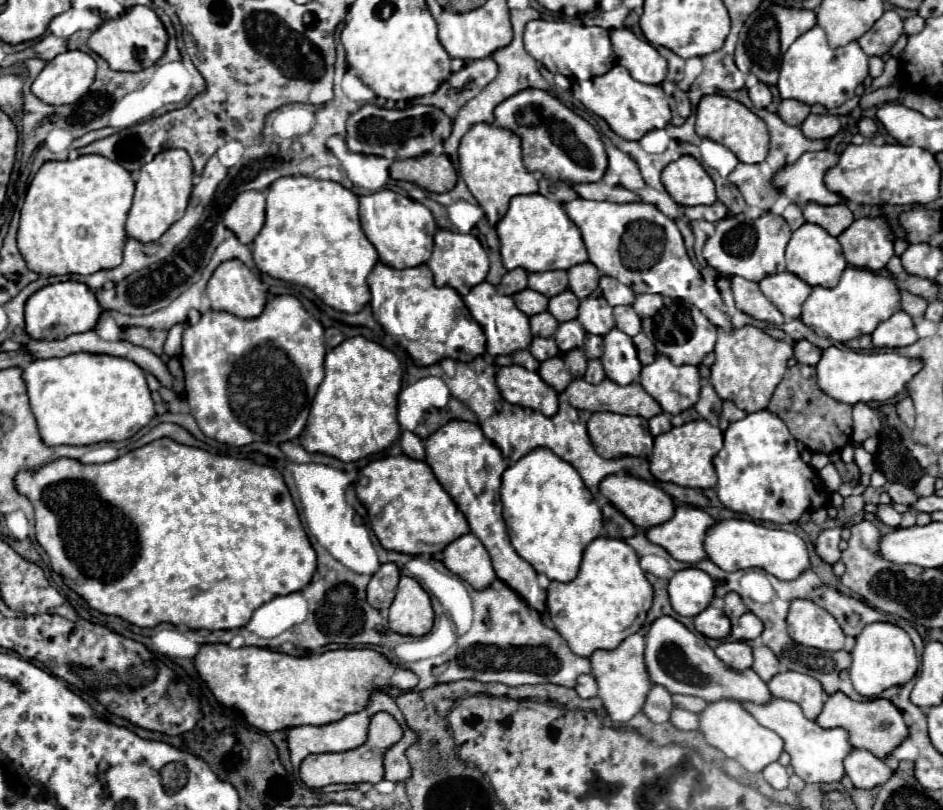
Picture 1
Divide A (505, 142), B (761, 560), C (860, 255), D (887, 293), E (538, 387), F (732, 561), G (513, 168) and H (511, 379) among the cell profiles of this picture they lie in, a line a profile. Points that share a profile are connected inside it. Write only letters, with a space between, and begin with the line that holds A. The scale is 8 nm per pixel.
A G
B F
C
D
E H

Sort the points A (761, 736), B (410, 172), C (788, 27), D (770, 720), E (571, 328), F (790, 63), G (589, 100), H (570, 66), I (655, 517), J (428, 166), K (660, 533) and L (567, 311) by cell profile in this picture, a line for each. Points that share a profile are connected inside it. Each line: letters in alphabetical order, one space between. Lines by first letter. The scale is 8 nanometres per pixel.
A
B J
C
D
E
F
G
H
I
K
L

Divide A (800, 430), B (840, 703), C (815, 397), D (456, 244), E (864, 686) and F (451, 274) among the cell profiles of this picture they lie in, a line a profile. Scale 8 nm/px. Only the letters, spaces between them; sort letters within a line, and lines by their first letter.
A C
B
D F
E

